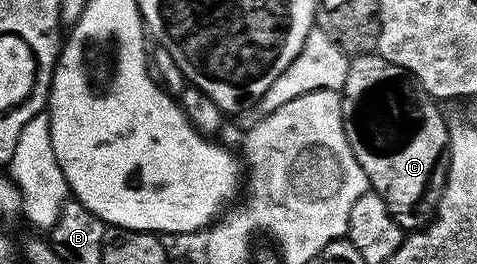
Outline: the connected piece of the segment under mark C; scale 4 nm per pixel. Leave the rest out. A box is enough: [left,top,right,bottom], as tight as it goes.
[340,54,451,230]

